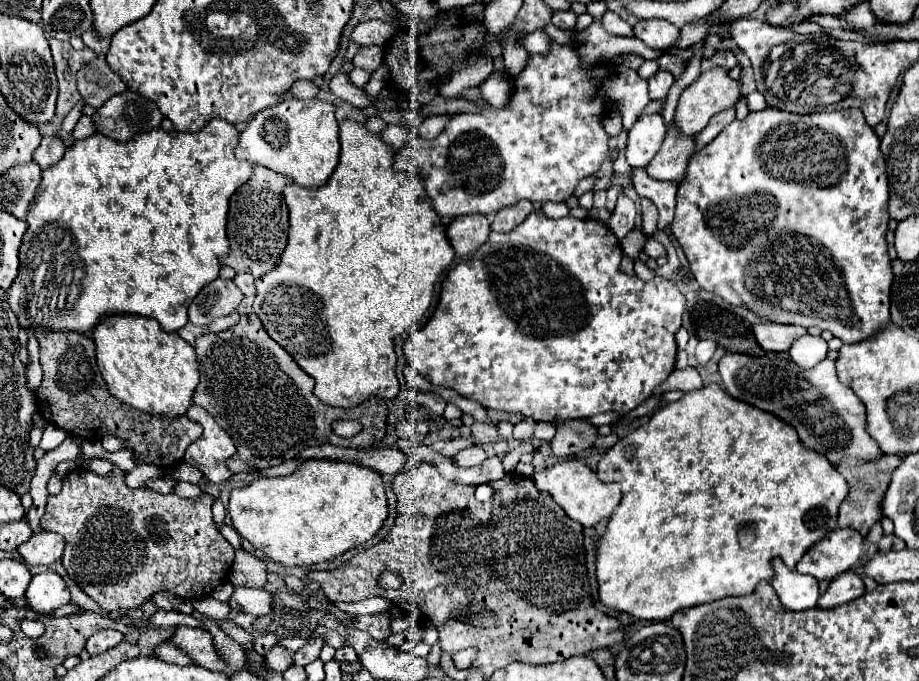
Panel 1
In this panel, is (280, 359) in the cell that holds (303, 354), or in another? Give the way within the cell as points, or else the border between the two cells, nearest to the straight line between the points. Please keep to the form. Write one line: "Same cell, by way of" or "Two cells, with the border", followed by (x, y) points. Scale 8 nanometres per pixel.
Two cells, with the border (253, 312), (261, 320), (269, 337), (279, 343), (295, 359), (297, 365), (305, 373), (313, 377), (314, 382), (316, 382), (314, 394), (326, 404)

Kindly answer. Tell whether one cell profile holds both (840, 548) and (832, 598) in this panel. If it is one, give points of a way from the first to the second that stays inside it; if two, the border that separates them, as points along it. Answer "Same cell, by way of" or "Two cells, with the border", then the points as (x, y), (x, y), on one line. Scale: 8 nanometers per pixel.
Two cells, with the border (832, 580), (835, 577), (837, 577), (837, 575), (840, 575), (841, 573), (848, 571), (849, 569), (857, 569)

